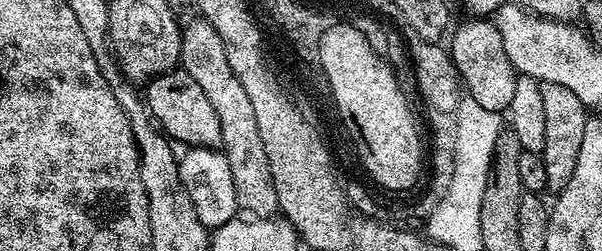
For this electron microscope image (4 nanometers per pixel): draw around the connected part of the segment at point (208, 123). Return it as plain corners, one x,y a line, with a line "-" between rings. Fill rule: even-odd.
183,70
164,72
148,81
146,88
149,89
143,92
143,99
151,109
152,119
170,141
189,148
217,148
220,145
219,114
215,114
215,106
211,106
207,94
203,94
199,82
195,82
191,74

